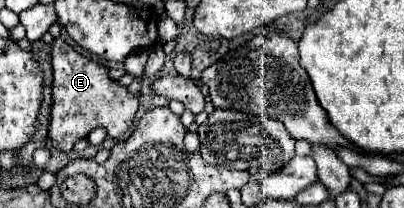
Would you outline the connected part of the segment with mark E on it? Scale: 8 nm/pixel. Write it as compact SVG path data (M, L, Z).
M62 37L52 41L52 107L48 121L48 141L58 151L72 151L74 143L88 137L96 127L104 127L110 139L120 139L130 131L136 117L136 97L126 87L108 77L108 69L76 53Z

